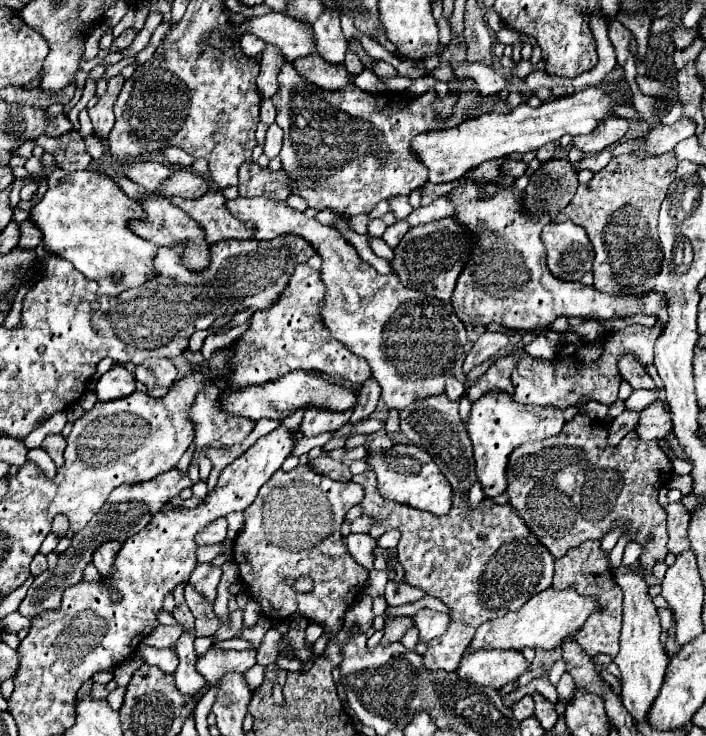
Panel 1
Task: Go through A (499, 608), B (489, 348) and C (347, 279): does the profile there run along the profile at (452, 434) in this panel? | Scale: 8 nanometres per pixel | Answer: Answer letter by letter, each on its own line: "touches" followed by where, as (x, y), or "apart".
A: touches (459, 491)
B: apart
C: touches (422, 398)

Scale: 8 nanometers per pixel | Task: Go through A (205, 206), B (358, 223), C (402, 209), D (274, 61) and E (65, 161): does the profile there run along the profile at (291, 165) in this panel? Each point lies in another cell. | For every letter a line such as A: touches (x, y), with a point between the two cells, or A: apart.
A: apart
B: touches (357, 215)
C: touches (397, 195)
D: touches (277, 79)
E: apart

